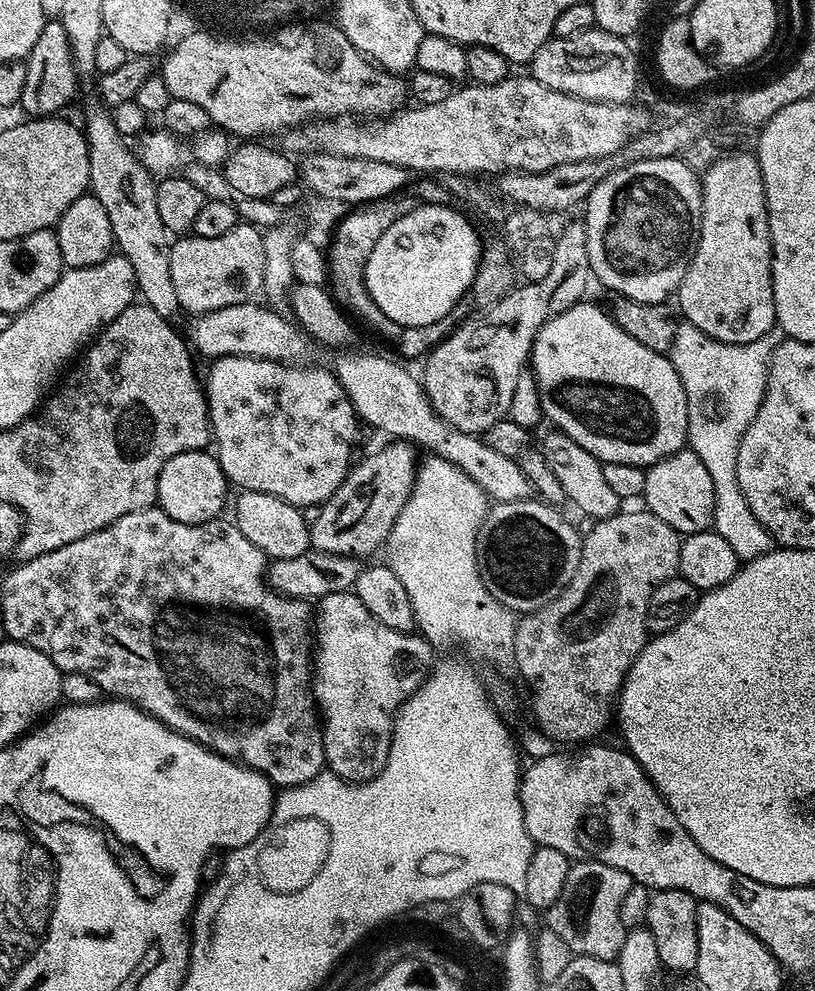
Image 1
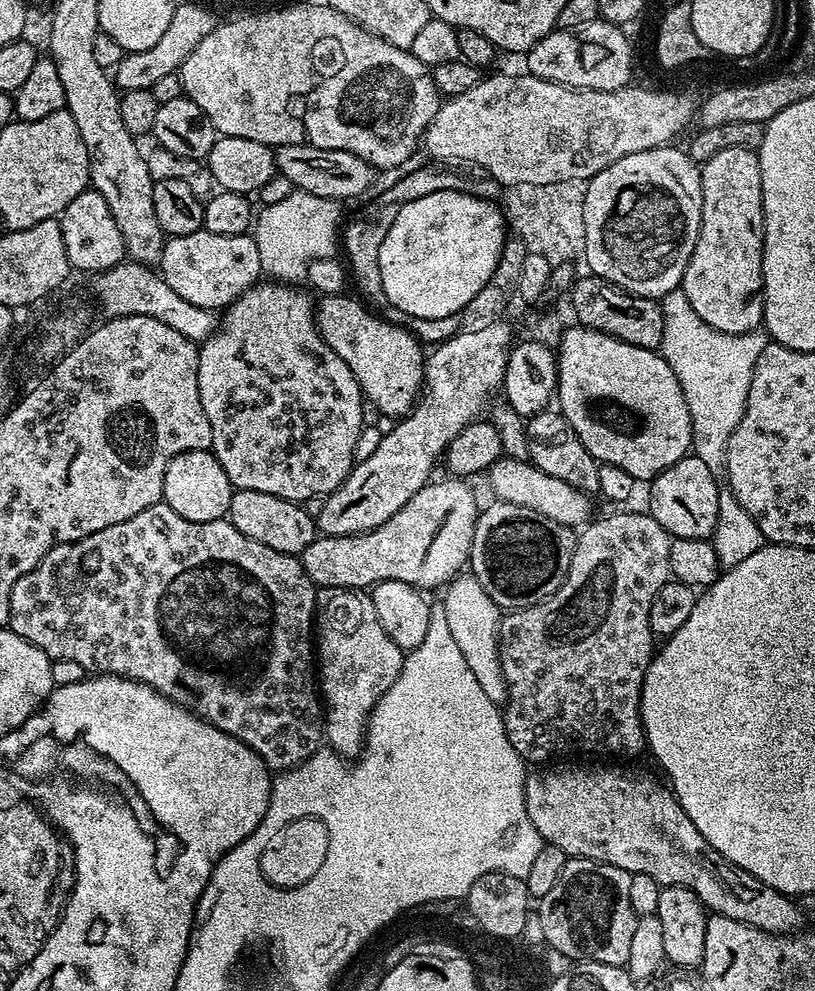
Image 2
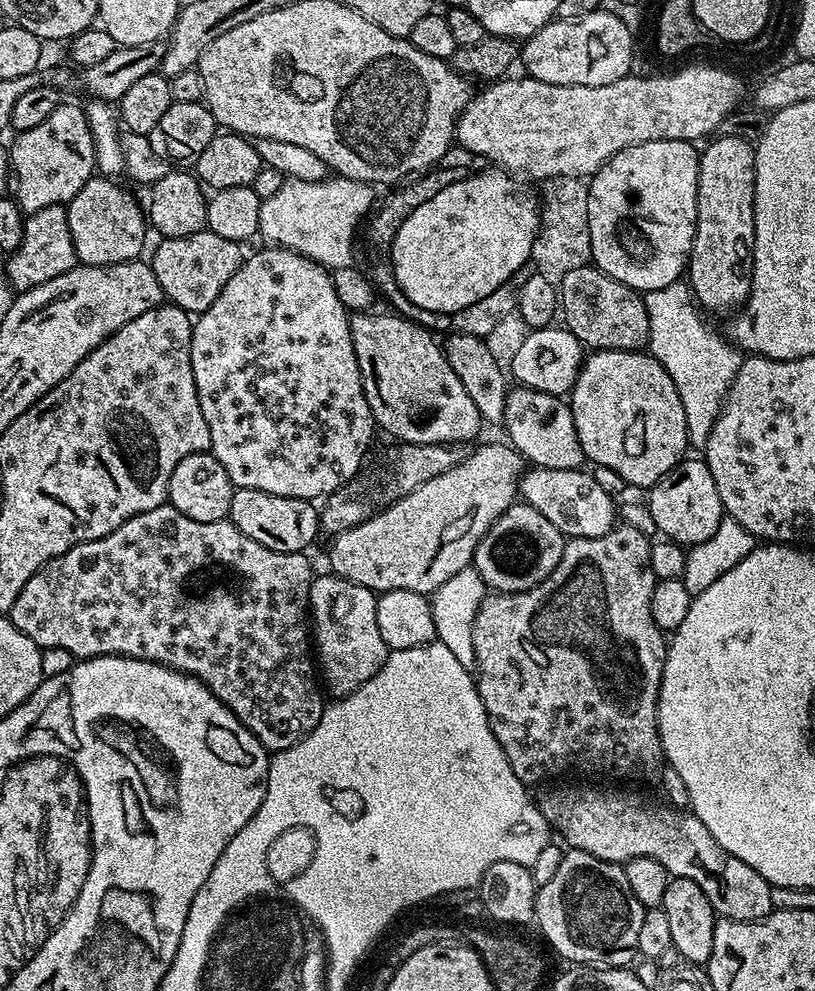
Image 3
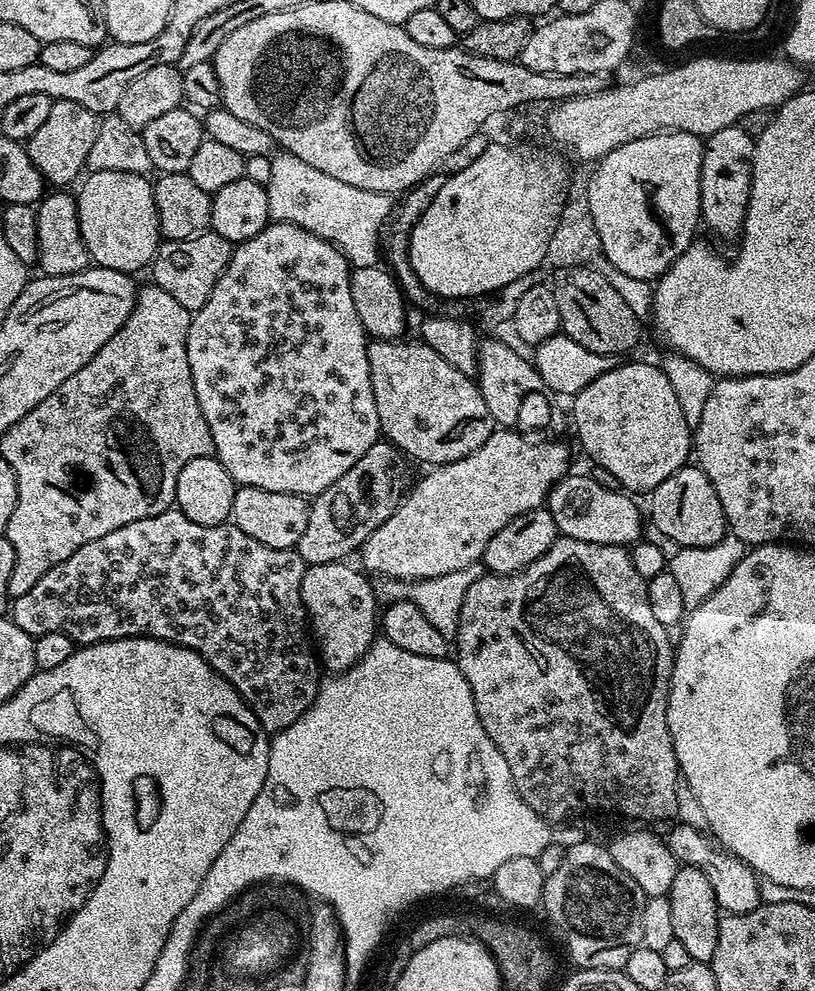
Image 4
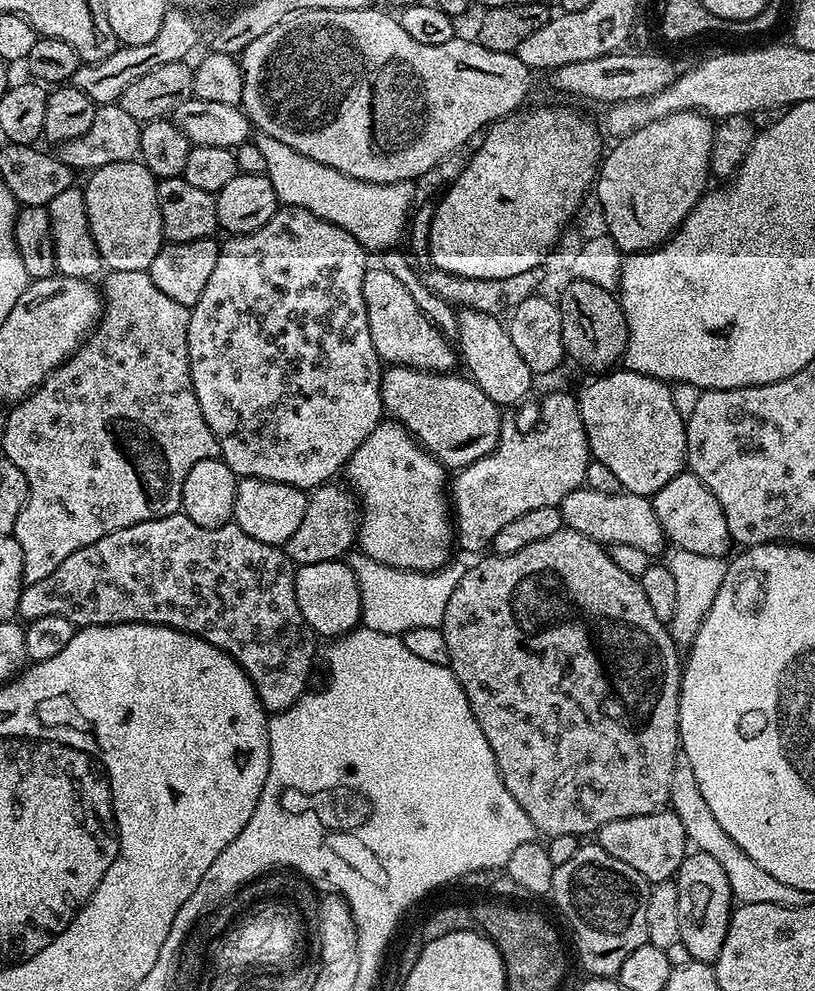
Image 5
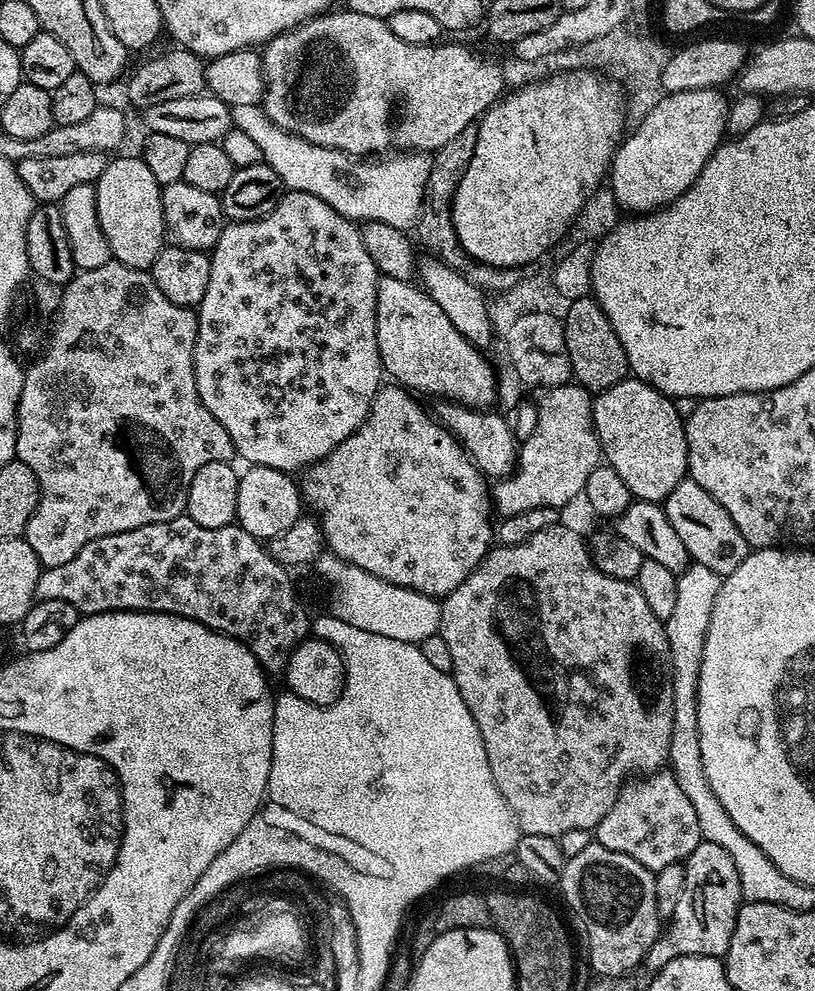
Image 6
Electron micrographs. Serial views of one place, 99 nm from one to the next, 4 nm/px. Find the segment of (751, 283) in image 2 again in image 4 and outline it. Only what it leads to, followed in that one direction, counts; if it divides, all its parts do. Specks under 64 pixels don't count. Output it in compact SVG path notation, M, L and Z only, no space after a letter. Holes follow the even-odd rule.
M739 126L723 128L704 140L700 175L700 218L705 229L708 227L714 235L721 236L724 240L735 241L743 233L750 202L752 159L755 153L755 139Z

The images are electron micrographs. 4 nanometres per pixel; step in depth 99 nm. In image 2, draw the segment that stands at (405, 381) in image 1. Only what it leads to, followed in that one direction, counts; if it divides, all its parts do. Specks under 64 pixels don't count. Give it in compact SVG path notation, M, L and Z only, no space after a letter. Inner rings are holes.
M496 460L488 469L486 479L497 501L538 510L538 514L546 514L546 518L554 518L554 522L564 524L567 528L579 529L589 523L593 515L592 504L588 501L591 500L589 493L578 491L570 486L570 482L562 482L562 478L550 478L550 474L538 470L528 460Z

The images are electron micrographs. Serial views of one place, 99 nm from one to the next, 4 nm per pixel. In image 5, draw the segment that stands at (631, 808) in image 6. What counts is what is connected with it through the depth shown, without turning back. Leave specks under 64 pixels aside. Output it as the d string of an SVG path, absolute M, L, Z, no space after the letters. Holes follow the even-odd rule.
M671 810L607 823L596 833L596 842L611 857L626 862L628 866L634 866L634 870L638 870L638 874L642 874L649 885L673 879L690 851L686 830L676 813Z

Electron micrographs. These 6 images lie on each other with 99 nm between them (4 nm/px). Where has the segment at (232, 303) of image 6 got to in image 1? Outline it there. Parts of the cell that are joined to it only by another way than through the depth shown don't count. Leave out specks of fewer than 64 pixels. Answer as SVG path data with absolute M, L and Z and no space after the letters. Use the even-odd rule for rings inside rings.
M217 356L211 361L212 364L208 368L208 380L206 376L206 395L208 398L208 423L212 425L212 440L214 441L214 452L215 458L218 463L222 466L224 471L224 477L228 479L229 485L235 486L237 484L237 489L246 491L246 492L261 492L262 494L274 494L278 498L282 498L286 502L290 502L296 508L301 510L308 510L308 507L313 504L313 506L319 506L324 503L325 500L328 500L333 496L334 493L338 490L338 486L342 481L348 477L350 471L350 465L353 463L352 460L352 443L356 440L356 424L358 425L358 417L354 406L348 400L348 395L346 390L338 382L335 372L329 370L327 367L324 368L308 368L312 366L301 366L299 363L293 362L290 364L282 364L279 360L263 360L262 357L258 356Z

